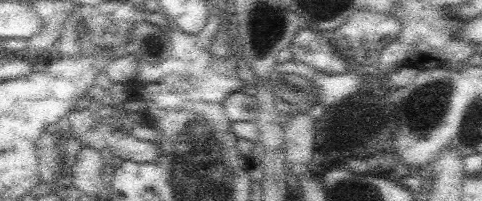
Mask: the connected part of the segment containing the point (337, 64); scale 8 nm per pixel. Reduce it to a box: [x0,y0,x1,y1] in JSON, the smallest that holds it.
[288,28,346,76]

